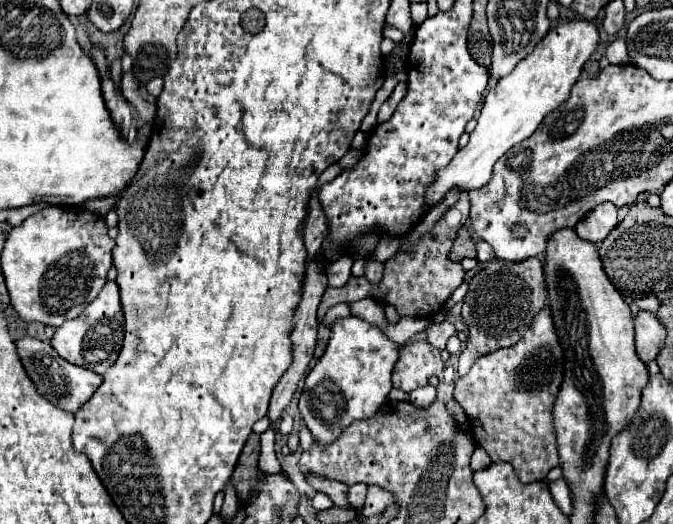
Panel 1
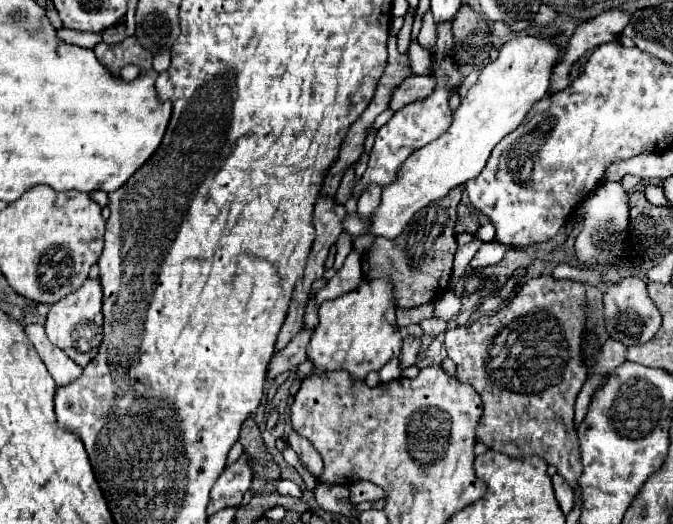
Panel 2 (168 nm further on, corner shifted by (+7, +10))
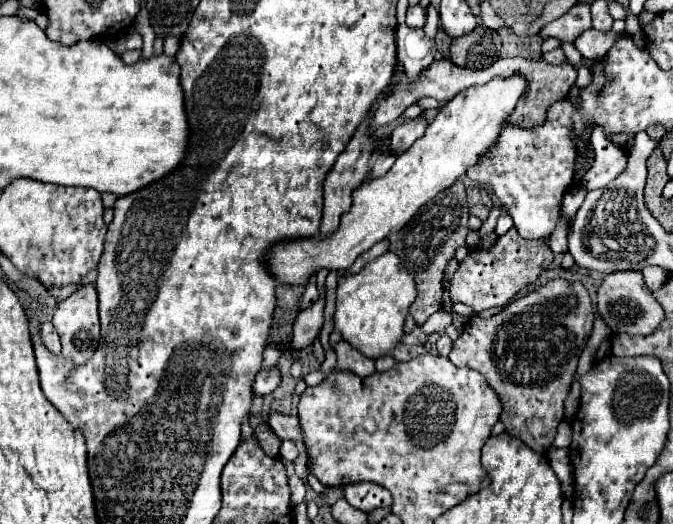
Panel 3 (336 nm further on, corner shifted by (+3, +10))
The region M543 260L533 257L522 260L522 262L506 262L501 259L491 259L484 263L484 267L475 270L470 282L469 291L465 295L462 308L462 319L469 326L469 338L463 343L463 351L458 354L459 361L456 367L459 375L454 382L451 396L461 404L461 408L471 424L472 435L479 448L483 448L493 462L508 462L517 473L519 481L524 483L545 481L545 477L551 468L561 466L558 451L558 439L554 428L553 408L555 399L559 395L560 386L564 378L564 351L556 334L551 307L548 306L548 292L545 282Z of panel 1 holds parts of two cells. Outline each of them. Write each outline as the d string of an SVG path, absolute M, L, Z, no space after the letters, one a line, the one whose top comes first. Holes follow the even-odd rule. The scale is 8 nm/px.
M496 257L484 263L483 268L475 270L462 305L462 319L469 326L470 334L463 343L463 351L458 354L459 364L456 370L459 376L467 374L480 356L514 346L522 334L526 334L535 315L548 303L543 268L540 257L515 263Z
M546 304L545 306L543 306L543 309L540 310L537 315L535 315L534 322L531 322L531 324L529 325L529 329L526 330L526 334L522 334L519 342L515 343L514 346L494 350L494 352L480 356L480 358L478 358L478 361L476 361L471 366L471 369L469 369L469 372L467 372L467 374L456 378L456 381L454 382L455 386L452 390L451 396L453 396L459 404L461 404L461 408L463 409L463 411L465 411L464 413L469 420L468 422L471 424L470 428L477 446L479 446L479 448L483 448L483 450L487 452L493 462L501 461L511 464L511 467L513 468L513 470L515 470L515 472L517 473L517 477L521 482L530 483L545 481L545 477L547 476L551 468L553 469L555 468L555 466L561 466L561 460L558 451L558 439L554 428L553 408L555 399L557 399L557 395L559 395L559 390L563 378L564 351L556 334L551 307Z

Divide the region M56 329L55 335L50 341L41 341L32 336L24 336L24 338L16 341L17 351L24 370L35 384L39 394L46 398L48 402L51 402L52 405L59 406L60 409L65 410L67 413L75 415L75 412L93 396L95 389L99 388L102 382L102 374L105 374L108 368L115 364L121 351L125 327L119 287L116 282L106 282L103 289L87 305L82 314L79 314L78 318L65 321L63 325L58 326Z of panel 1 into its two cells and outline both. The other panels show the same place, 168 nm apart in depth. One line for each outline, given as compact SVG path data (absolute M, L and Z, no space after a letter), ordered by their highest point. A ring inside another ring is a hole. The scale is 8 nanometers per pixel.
M106 282L103 289L78 318L65 321L56 329L53 339L50 340L56 354L74 366L88 368L94 374L105 374L117 361L125 330L119 287L116 282Z
M24 336L16 341L16 346L24 370L35 384L39 394L67 413L75 415L75 412L93 396L95 389L99 388L102 382L102 375L94 374L82 366L74 366L61 358L48 340L41 341L32 336Z

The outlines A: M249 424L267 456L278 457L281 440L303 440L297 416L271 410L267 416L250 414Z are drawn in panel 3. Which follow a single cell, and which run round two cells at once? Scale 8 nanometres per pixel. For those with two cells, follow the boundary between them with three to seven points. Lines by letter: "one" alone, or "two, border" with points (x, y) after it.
A: two, border (266, 416), (265, 420), (269, 427), (281, 439)

